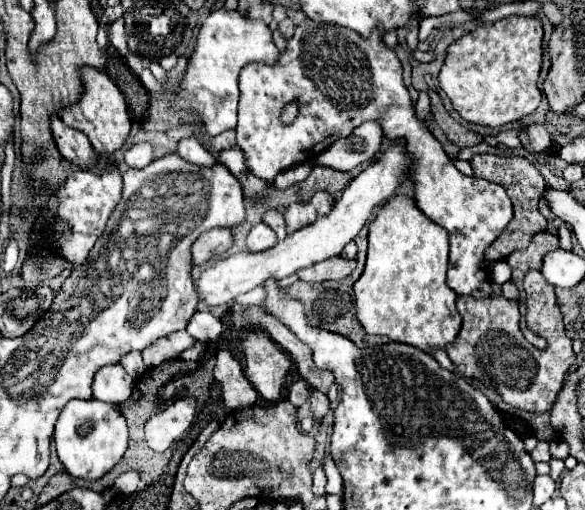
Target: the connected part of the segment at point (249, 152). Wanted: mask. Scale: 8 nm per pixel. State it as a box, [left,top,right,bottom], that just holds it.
[236,19,512,297]

